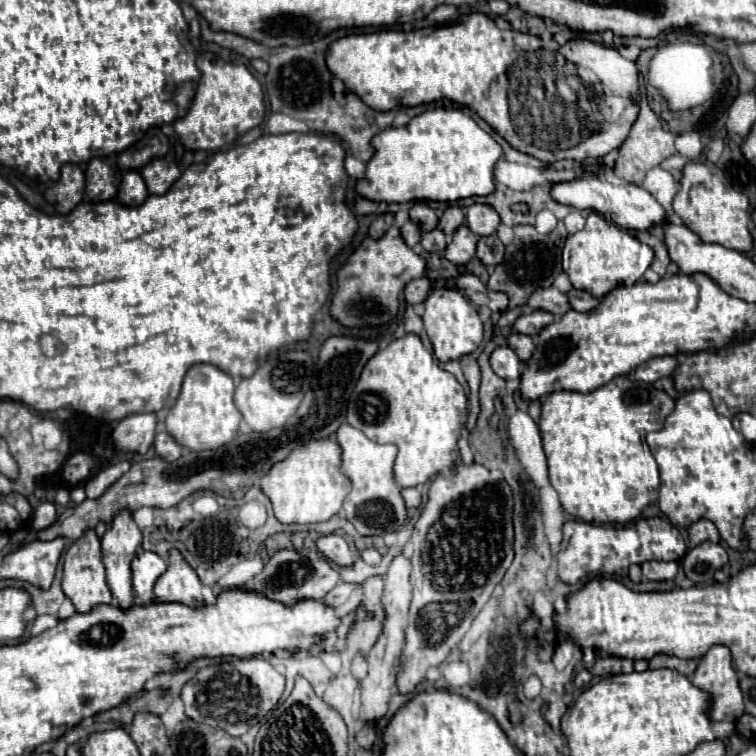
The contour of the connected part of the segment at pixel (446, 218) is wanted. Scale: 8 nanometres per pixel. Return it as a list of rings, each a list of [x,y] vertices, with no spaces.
[[[452,205],[452,207],[448,207],[448,209],[444,211],[444,215],[442,215],[440,223],[438,223],[438,229],[444,231],[446,237],[452,237],[452,233],[454,233],[460,225],[464,225],[464,211],[462,211],[460,207]]]

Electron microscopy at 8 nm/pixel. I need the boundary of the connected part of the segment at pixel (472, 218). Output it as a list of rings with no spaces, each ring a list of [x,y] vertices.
[[[474,203],[472,207],[468,207],[466,221],[468,221],[468,227],[472,229],[472,233],[476,233],[480,237],[494,235],[500,225],[498,213],[490,205],[480,205],[480,203]]]

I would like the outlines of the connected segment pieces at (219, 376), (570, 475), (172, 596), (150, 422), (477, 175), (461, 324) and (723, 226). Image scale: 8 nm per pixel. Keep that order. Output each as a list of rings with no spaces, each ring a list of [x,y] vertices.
[[[200,363],[188,369],[180,397],[166,417],[166,429],[182,447],[190,451],[206,451],[232,441],[238,433],[240,419],[240,411],[234,407],[234,379],[214,365]]]
[[[614,377],[592,393],[556,391],[542,403],[540,435],[548,459],[550,483],[558,491],[560,503],[570,517],[588,523],[628,523],[636,520],[652,501],[658,499],[660,473],[644,437],[664,427],[664,419],[672,413],[674,399],[654,385],[630,377]]]
[[[172,549],[168,555],[168,569],[160,575],[154,585],[156,601],[178,601],[190,607],[200,607],[202,583],[196,571],[184,561],[182,553]]]
[[[136,413],[118,421],[114,429],[114,443],[130,453],[146,453],[156,435],[156,415]]]
[[[430,109],[422,115],[416,115],[406,127],[388,127],[380,131],[372,145],[376,147],[376,155],[366,165],[366,179],[356,181],[356,191],[370,201],[386,201],[386,203],[408,203],[408,201],[448,201],[454,203],[458,199],[474,197],[474,195],[490,195],[494,193],[494,169],[502,159],[502,147],[480,129],[474,119],[464,115],[460,109]]]
[[[436,289],[428,295],[424,305],[426,305],[426,311],[422,315],[424,327],[426,327],[426,333],[432,341],[434,355],[442,363],[452,361],[452,359],[460,359],[462,355],[470,355],[480,345],[482,335],[484,335],[482,319],[478,315],[478,309],[462,293],[452,291],[452,289]]]
[[[688,161],[682,173],[680,193],[674,197],[674,213],[684,221],[688,229],[692,229],[704,243],[718,243],[722,247],[734,251],[750,251],[752,237],[748,231],[748,197],[732,189],[722,169],[704,163],[704,161]]]

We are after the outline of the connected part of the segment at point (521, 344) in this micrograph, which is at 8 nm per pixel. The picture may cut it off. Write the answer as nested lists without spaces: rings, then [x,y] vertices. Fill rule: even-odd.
[[[510,331],[508,337],[506,337],[506,341],[508,341],[508,347],[520,357],[520,361],[526,361],[526,359],[532,357],[532,353],[534,353],[534,341],[532,341],[532,337]]]

